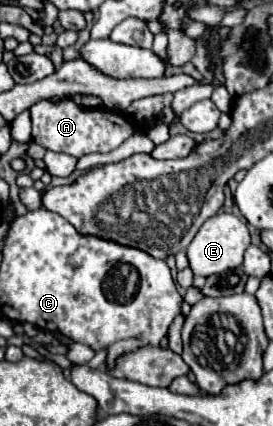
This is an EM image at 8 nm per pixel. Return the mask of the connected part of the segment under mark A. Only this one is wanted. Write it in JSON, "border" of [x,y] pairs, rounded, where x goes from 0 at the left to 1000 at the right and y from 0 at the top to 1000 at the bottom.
{"border":[[[231,230],[216,239],[128,239],[106,254],[106,268],[121,291],[121,329],[136,338],[194,357],[260,362],[275,371],[297,371],[333,357],[407,357],[495,315],[495,296],[473,286],[473,272],[385,254],[297,254],[253,230]]]}

